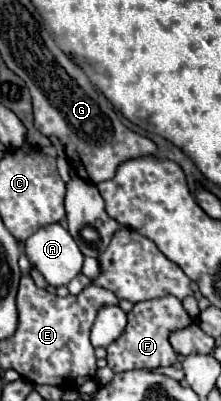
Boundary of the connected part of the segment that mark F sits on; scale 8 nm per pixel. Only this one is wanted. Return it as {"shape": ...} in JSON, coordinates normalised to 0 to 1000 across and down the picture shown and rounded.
{"shape":[[[733,738],[706,748],[652,748],[606,758],[606,768],[579,778],[579,808],[561,828],[543,833],[543,848],[516,848],[480,878],[489,913],[516,928],[570,928],[570,923],[615,923],[615,918],[751,918],[787,913],[805,903],[805,883],[787,878],[769,858],[769,833],[824,818],[851,818],[887,808],[887,793],[869,793],[824,753],[796,738]]]}

